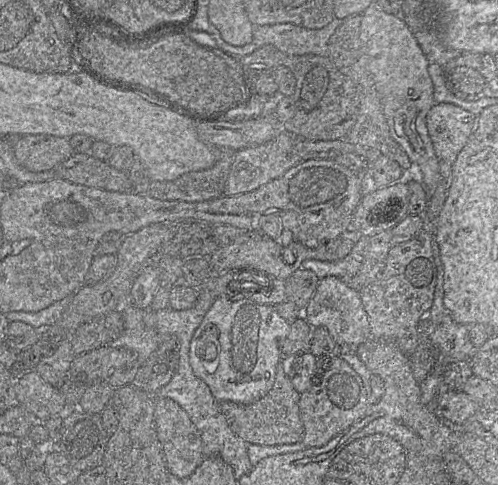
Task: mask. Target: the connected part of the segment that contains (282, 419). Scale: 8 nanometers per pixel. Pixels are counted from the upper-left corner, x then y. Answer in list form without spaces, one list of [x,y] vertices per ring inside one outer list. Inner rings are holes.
[[[283,359],[276,368],[272,388],[263,397],[249,404],[222,401],[219,405],[231,430],[245,442],[256,445],[294,444],[302,442],[304,436],[304,426],[299,412],[300,395],[287,376],[287,361]]]

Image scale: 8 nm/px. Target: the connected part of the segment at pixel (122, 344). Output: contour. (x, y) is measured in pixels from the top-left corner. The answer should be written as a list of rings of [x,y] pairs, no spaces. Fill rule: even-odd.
[[[125,305],[122,312],[124,331],[109,345],[135,352],[141,364],[144,364],[160,345],[158,333],[154,329],[145,326],[142,322],[144,312],[153,313],[155,311],[139,309],[133,305]]]

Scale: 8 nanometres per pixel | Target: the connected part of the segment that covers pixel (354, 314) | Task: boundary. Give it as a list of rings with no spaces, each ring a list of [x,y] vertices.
[[[335,276],[319,280],[315,293],[302,310],[302,316],[313,328],[326,328],[338,346],[357,347],[370,338],[369,320],[359,291]]]

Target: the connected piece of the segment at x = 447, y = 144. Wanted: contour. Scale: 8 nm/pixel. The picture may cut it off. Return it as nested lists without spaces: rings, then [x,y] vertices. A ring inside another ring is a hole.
[[[435,103],[426,115],[427,130],[439,163],[440,172],[440,181],[435,190],[430,192],[428,206],[425,210],[425,218],[430,222],[434,222],[434,237],[436,220],[443,208],[448,195],[449,187],[451,185],[453,164],[460,151],[472,137],[472,133],[476,127],[476,121],[476,115],[449,103]]]

